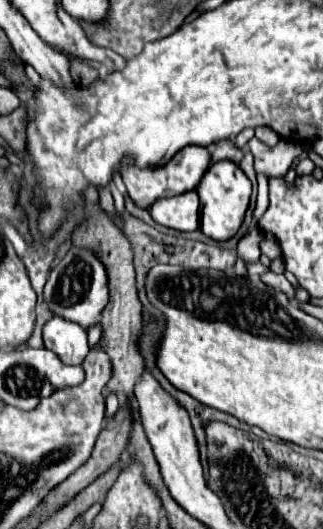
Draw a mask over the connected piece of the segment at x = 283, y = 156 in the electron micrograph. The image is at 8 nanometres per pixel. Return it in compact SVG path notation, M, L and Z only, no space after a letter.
M251 138L249 150L255 156L255 172L271 178L281 178L291 168L293 160L303 154L303 148L297 140L279 140L275 146L265 146L261 140Z

